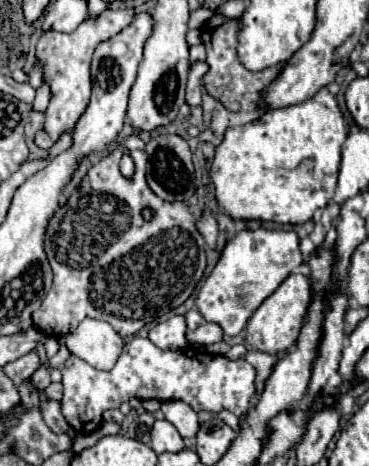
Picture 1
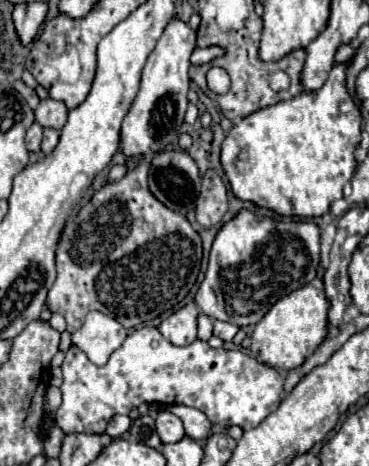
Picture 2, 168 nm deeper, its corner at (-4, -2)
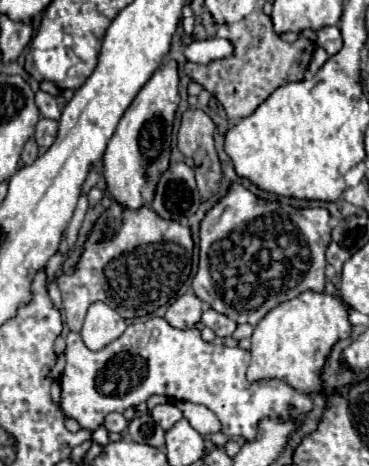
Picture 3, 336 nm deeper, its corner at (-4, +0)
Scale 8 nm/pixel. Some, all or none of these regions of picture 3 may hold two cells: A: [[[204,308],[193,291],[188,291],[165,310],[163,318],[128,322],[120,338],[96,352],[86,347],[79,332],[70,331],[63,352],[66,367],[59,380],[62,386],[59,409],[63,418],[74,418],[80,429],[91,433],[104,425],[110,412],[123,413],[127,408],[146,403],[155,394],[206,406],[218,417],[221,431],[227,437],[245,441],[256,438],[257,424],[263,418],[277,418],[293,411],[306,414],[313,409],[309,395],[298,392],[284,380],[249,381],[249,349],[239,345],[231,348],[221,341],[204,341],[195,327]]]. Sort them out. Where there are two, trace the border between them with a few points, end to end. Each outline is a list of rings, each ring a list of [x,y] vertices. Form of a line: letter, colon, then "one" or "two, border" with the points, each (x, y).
A: two, border (164, 317), (172, 326), (179, 329), (194, 327)

